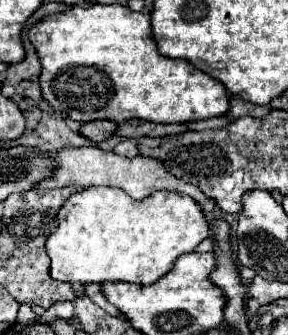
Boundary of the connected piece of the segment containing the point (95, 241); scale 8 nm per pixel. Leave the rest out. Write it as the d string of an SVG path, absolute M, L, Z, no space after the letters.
M89 187L73 193L57 211L57 221L59 227L47 237L45 251L51 259L51 277L67 283L155 283L179 255L191 253L211 231L191 197L159 191L135 201L113 187Z

